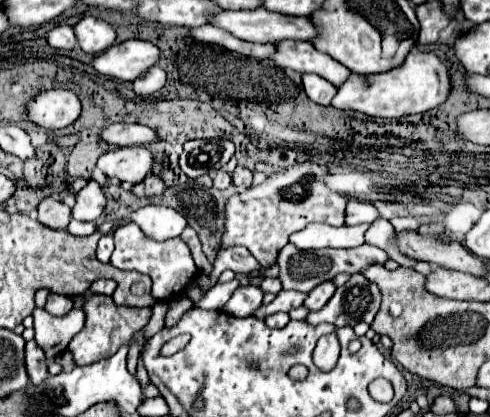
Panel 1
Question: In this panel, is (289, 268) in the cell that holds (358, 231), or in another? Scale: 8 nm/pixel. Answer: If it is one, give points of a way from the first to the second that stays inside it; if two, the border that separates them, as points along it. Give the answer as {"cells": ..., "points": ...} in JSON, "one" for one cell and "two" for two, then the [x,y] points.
{"cells":"two","points":[[289,243],[292,243],[294,246],[296,246],[296,248],[299,248],[301,251],[319,250],[326,248],[348,249],[361,246],[365,243]]}

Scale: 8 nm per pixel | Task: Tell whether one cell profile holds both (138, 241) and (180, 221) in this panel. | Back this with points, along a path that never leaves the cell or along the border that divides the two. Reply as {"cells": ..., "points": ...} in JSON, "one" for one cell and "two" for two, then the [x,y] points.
{"cells":"two","points":[[128,220],[138,224],[144,231],[144,234],[159,241],[180,236]]}

